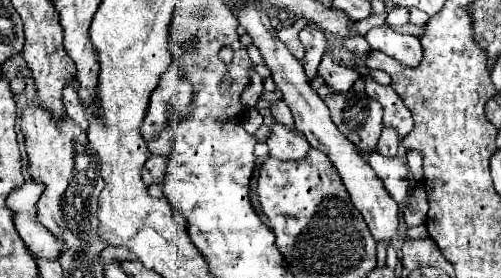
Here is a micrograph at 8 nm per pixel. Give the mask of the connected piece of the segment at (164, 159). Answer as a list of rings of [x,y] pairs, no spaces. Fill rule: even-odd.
[[[150,155],[150,175],[144,175],[144,183],[152,185],[154,181],[160,181],[168,167],[168,155]]]

